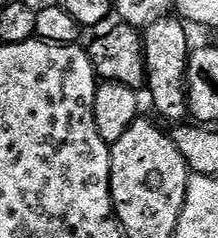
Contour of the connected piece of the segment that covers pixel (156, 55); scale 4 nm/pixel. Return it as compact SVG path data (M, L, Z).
M163 16L151 22L142 32L142 49L149 72L146 80L155 110L172 124L183 123L189 115L185 82L190 55L185 23L177 17Z

